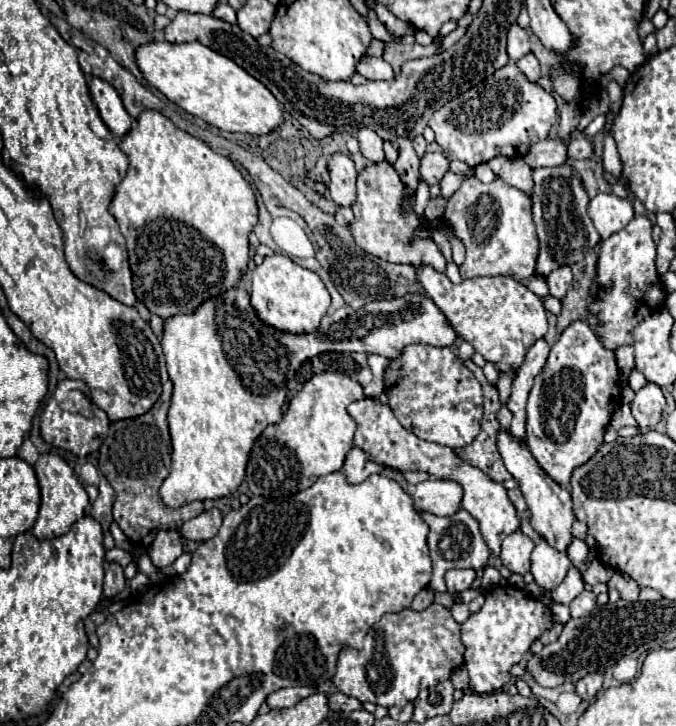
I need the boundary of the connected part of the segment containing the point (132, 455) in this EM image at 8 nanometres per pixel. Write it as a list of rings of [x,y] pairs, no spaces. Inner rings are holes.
[[[166,390],[144,416],[112,422],[108,438],[100,446],[100,470],[116,492],[114,520],[120,530],[142,548],[148,548],[158,530],[178,530],[186,520],[204,512],[202,502],[190,502],[172,510],[164,506],[158,496],[158,488],[170,470],[170,434],[166,422],[166,412],[170,408],[168,396],[170,392]]]

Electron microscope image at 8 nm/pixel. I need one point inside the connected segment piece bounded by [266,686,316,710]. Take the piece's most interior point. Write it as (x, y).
(285, 697)

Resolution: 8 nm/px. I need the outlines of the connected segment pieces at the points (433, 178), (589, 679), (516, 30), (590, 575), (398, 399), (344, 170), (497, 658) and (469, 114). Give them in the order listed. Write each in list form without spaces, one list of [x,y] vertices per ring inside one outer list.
[[[430,152],[422,156],[420,162],[420,180],[428,186],[434,186],[442,180],[442,176],[448,172],[448,158],[442,152]]]
[[[592,672],[576,682],[576,692],[588,700],[592,700],[600,688],[602,688],[602,672]]]
[[[512,24],[508,32],[508,56],[510,60],[518,60],[520,56],[530,52],[530,42],[528,42],[528,32],[522,30],[518,24]]]
[[[594,560],[590,564],[590,568],[584,572],[584,582],[588,582],[588,584],[594,586],[598,582],[608,582],[610,576],[612,576],[612,568],[604,566],[600,560]]]
[[[408,346],[400,358],[390,362],[384,374],[384,386],[392,412],[400,424],[418,438],[456,450],[472,444],[472,440],[480,434],[480,382],[450,348]]]
[[[344,154],[330,158],[330,194],[336,206],[352,206],[356,202],[356,170],[354,162]]]
[[[506,584],[486,592],[486,602],[478,614],[462,624],[462,642],[466,646],[464,666],[470,672],[470,690],[488,694],[510,682],[510,668],[518,664],[530,644],[544,630],[552,628],[552,612],[540,600],[526,596],[520,588]]]
[[[508,62],[482,84],[444,104],[438,112],[434,112],[428,126],[436,132],[436,142],[450,160],[462,160],[474,168],[494,156],[526,156],[532,144],[550,136],[550,128],[554,124],[554,96],[540,84],[530,82],[514,62]]]

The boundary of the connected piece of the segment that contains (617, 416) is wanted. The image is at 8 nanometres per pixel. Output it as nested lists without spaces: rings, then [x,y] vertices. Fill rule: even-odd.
[[[622,404],[622,406],[614,412],[610,424],[612,424],[616,430],[622,428],[622,426],[636,426],[636,420],[634,420],[634,416],[632,416],[632,412],[630,412],[630,406],[628,406],[628,404]]]

